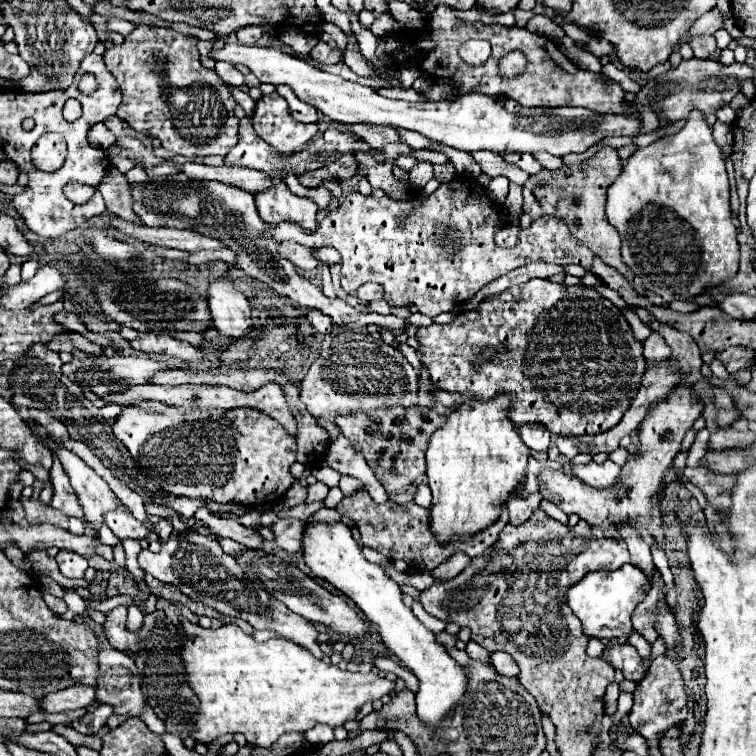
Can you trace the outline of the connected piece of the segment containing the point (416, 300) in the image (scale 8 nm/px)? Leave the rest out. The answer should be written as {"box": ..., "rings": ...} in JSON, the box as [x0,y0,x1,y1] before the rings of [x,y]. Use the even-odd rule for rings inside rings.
{"box":[263,175,653,317],"rings":[[[457,175],[453,181],[449,183],[441,183],[437,191],[433,191],[431,195],[421,195],[421,193],[413,193],[411,199],[391,199],[389,195],[383,195],[381,199],[373,197],[373,195],[361,195],[359,191],[351,191],[345,197],[341,197],[339,207],[337,209],[329,209],[325,213],[325,217],[317,223],[315,233],[307,233],[303,231],[303,227],[297,227],[297,223],[277,223],[277,225],[267,225],[267,231],[263,231],[263,235],[271,235],[271,239],[275,241],[295,241],[301,243],[305,247],[333,247],[339,251],[341,261],[343,261],[343,269],[341,269],[341,287],[345,289],[345,293],[353,293],[357,291],[363,283],[379,283],[383,285],[387,299],[391,305],[415,305],[421,313],[435,317],[443,311],[451,311],[459,305],[463,305],[465,301],[469,301],[471,297],[475,297],[475,293],[489,285],[491,281],[499,279],[501,275],[527,265],[527,263],[535,263],[535,261],[547,261],[547,263],[579,263],[581,267],[585,267],[587,271],[595,273],[597,277],[601,277],[611,289],[619,291],[619,295],[627,301],[627,305],[631,307],[645,307],[645,309],[653,309],[653,303],[639,295],[625,277],[621,277],[619,273],[613,271],[613,267],[607,267],[607,263],[603,263],[603,259],[599,259],[599,255],[591,253],[587,247],[583,247],[569,231],[569,227],[563,223],[563,219],[555,219],[553,215],[543,215],[539,219],[533,219],[529,227],[519,227],[519,241],[515,247],[511,249],[501,249],[495,245],[493,235],[507,227],[507,221],[501,217],[501,205],[491,203],[487,191],[483,189],[483,185],[475,179],[475,189],[473,189],[473,177],[469,175]],[[407,213],[407,223],[403,229],[397,227],[397,215]]]}

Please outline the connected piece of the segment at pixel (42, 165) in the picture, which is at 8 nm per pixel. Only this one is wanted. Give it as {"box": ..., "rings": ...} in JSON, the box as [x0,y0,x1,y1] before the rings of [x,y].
{"box":[31,133,67,171],"rings":[[[49,133],[49,135],[43,135],[33,151],[31,151],[31,157],[33,157],[33,163],[37,169],[41,171],[55,171],[61,167],[63,159],[67,155],[67,145],[65,141],[55,135],[55,133]]]}

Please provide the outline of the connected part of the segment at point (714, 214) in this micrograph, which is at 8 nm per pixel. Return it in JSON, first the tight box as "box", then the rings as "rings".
{"box":[607,109,739,303],"rings":[[[699,109],[689,113],[685,125],[675,135],[661,137],[647,147],[635,149],[623,165],[621,175],[607,191],[607,219],[621,235],[623,261],[643,279],[643,285],[663,297],[665,303],[675,299],[689,301],[703,293],[705,287],[719,285],[737,273],[739,245],[737,227],[731,221],[725,161],[721,147],[713,139],[713,129]]]}

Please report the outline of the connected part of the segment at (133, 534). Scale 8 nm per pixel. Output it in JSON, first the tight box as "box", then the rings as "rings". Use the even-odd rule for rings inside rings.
{"box":[105,509,151,539],"rings":[[[119,509],[109,511],[109,513],[105,515],[105,523],[107,523],[107,527],[109,527],[119,539],[127,539],[127,537],[131,537],[131,539],[143,539],[143,537],[147,537],[147,533],[151,531],[151,529],[147,529],[143,523],[139,523],[131,513],[119,511]]]}

